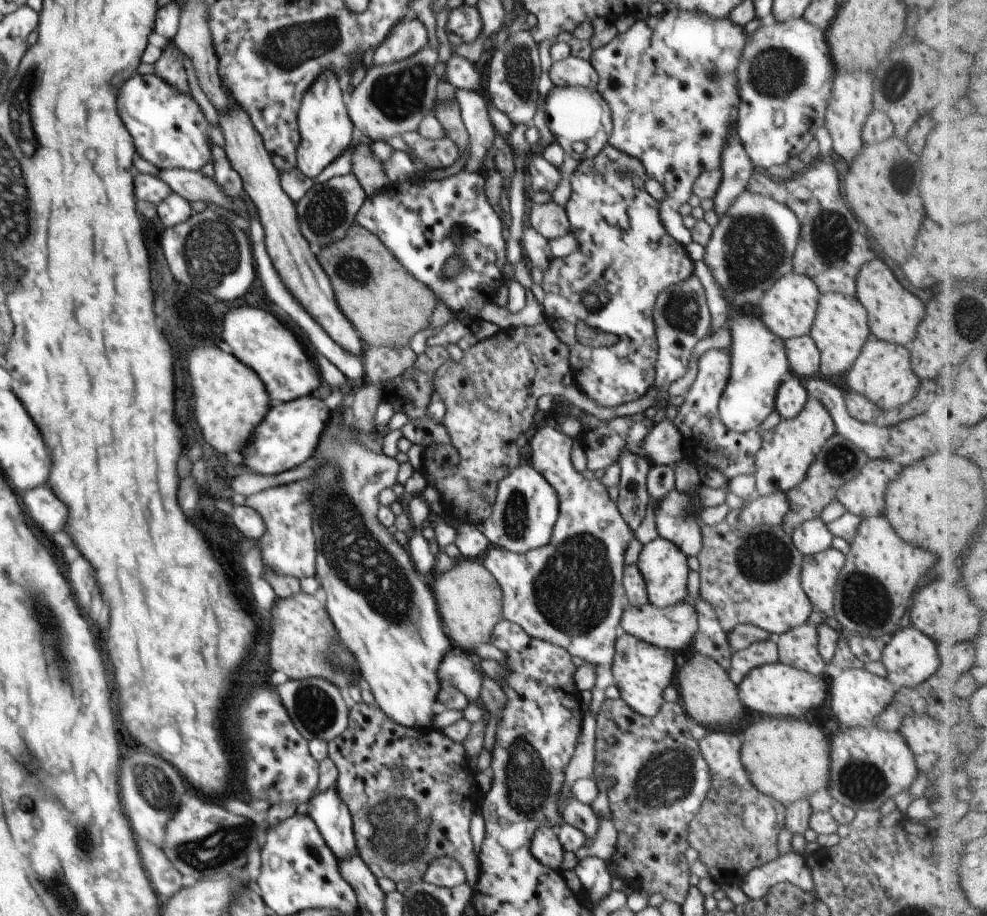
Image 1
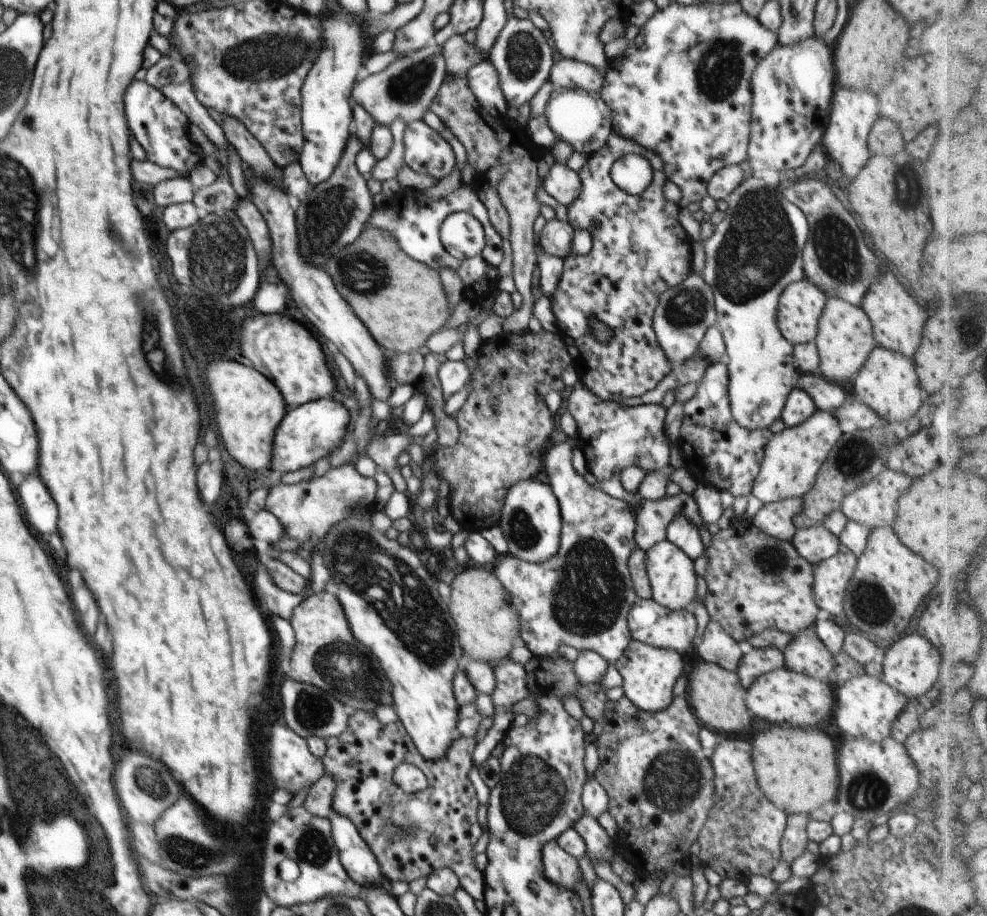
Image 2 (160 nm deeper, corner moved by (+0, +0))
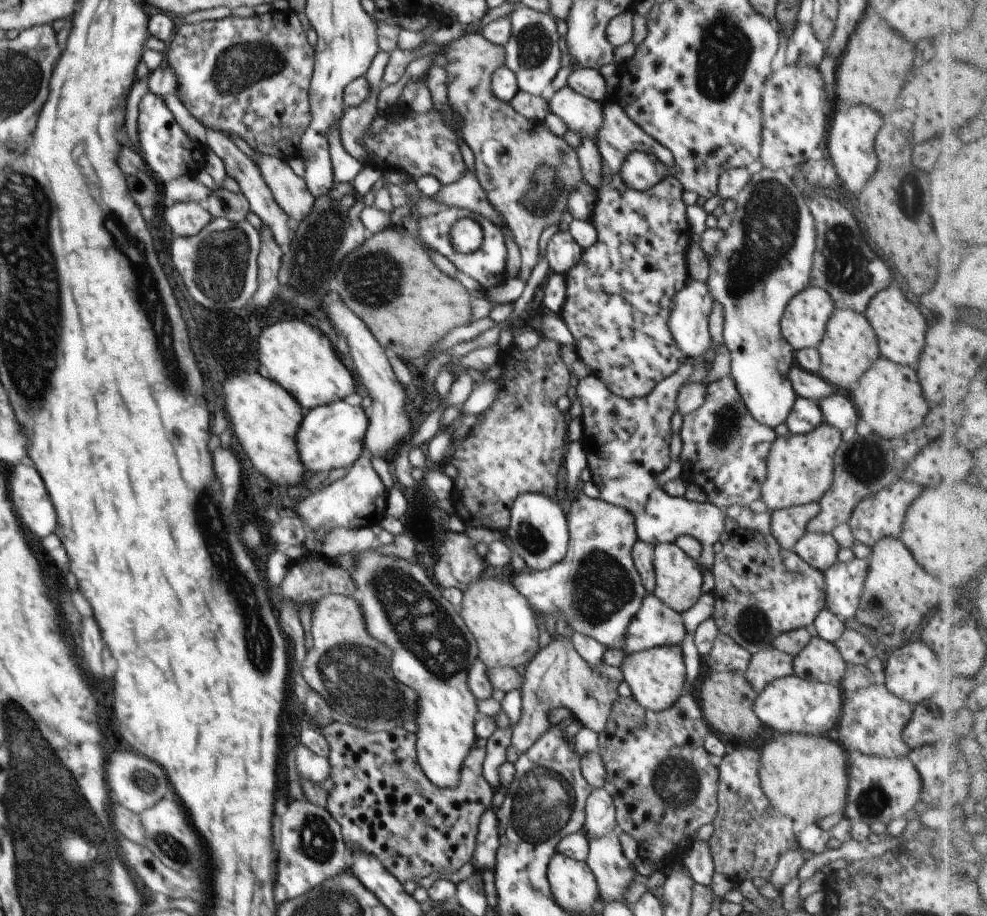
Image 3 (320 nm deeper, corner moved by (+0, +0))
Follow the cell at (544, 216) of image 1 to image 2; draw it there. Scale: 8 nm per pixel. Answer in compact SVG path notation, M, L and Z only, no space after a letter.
M554 219L548 221L540 236L539 248L546 254L560 257L562 260L572 253L572 241L575 229L569 222Z

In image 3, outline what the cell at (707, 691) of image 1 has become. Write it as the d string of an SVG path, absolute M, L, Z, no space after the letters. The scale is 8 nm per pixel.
M734 671L712 672L700 688L703 718L711 731L724 732L728 736L734 736L736 740L750 740L754 734L760 732L760 728L764 728L764 724L753 709L757 696L758 693L746 680L744 674Z

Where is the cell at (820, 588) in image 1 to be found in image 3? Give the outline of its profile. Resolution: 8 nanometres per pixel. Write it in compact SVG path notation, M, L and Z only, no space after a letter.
M854 557L847 563L837 561L825 570L825 606L843 621L857 613L863 586L868 576L869 560Z

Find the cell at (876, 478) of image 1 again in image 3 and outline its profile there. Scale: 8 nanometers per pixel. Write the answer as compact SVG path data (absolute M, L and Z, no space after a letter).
M900 478L884 490L861 500L854 507L853 513L847 522L855 540L860 541L873 550L873 546L884 537L900 538L906 511L909 510L909 506L920 494L922 494L920 486Z

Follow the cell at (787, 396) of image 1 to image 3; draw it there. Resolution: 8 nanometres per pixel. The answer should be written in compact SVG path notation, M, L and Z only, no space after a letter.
M797 397L786 419L788 432L795 435L805 435L818 428L823 422L823 414L818 402L804 397Z

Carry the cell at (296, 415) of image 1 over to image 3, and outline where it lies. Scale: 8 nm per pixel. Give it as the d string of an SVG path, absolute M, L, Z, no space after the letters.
M336 401L304 413L297 434L297 447L308 475L327 474L332 468L350 468L366 453L364 442L369 418L365 412L362 405L352 406L346 401Z

